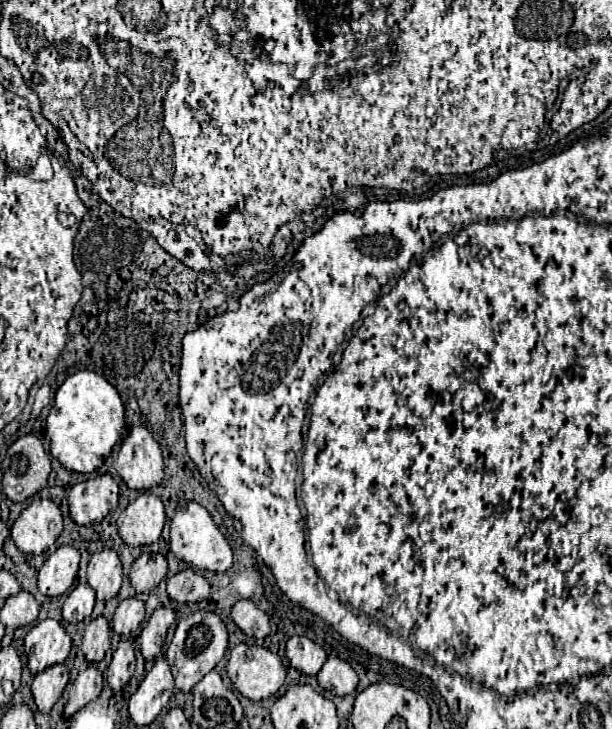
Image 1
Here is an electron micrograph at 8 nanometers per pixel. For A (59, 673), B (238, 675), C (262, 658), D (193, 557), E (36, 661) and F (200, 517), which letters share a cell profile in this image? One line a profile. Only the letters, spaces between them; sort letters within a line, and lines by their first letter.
A
B C
D F
E

